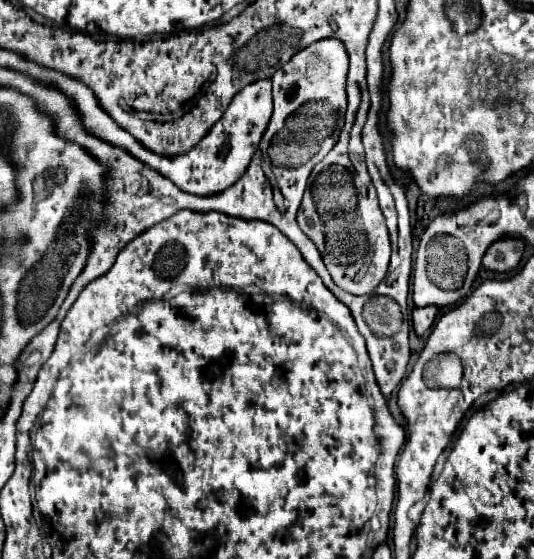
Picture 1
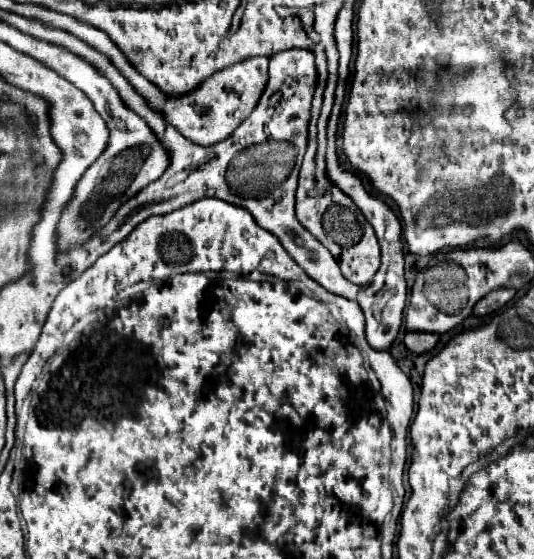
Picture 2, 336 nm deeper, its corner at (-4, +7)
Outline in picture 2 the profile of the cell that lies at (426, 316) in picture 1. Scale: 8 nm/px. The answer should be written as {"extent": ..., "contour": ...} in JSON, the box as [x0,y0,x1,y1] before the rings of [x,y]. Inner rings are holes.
{"extent":[404,332,438,354],"contour":[[[406,332],[406,336],[404,336],[406,348],[414,354],[432,350],[436,346],[436,342],[438,342],[438,336],[432,332]]]}

